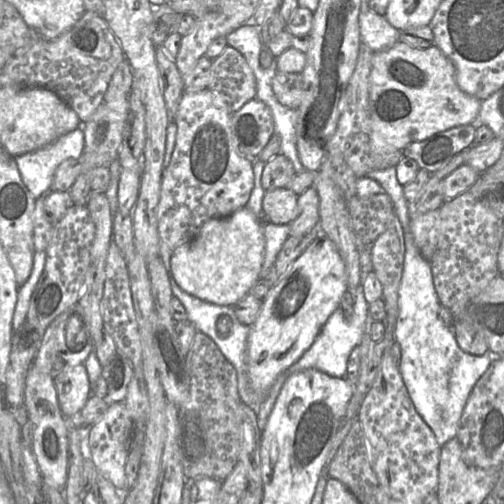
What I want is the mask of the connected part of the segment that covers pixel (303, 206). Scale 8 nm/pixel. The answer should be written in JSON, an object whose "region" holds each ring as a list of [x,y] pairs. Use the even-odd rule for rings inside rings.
{"region":[[[314,186],[298,196],[296,217],[289,223],[289,236],[298,237],[309,233],[319,224],[320,198]]]}

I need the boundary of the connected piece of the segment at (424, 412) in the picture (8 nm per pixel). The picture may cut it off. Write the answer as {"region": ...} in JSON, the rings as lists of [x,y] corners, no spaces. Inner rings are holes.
{"region":[[[395,167],[373,170],[366,177],[377,181],[383,192],[390,196],[404,231],[405,257],[395,330],[395,341],[401,351],[399,369],[417,413],[441,447],[457,436],[459,421],[473,387],[498,356],[490,354],[490,351],[481,356],[462,351],[452,329],[440,317],[440,302],[433,283],[431,264],[420,253],[409,229],[408,202]]]}

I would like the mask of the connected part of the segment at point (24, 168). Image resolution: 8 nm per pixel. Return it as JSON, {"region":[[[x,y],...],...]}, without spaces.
{"region":[[[81,125],[45,147],[15,157],[15,161],[24,184],[37,199],[51,189],[58,166],[65,160],[79,158],[84,149]]]}

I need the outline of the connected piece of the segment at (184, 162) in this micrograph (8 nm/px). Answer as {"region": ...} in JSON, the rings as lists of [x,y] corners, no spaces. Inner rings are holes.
{"region":[[[208,89],[196,93],[184,92],[174,122],[177,139],[169,166],[164,170],[158,204],[158,234],[162,245],[171,251],[191,241],[204,223],[227,217],[246,206],[254,187],[253,161],[240,153],[231,125],[232,113]]]}

